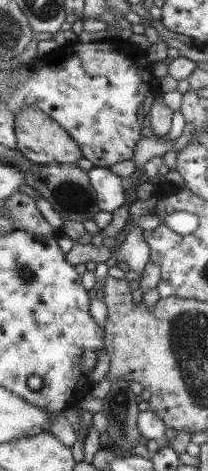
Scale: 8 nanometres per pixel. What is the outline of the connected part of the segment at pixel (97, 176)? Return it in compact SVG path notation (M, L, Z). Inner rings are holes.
M92 167L86 175L97 195L98 210L112 213L124 204L128 204L124 196L125 186L128 184L125 179L110 173L108 168L102 167Z

